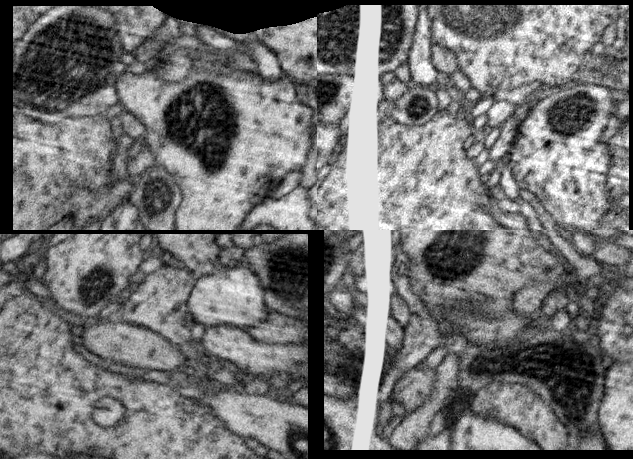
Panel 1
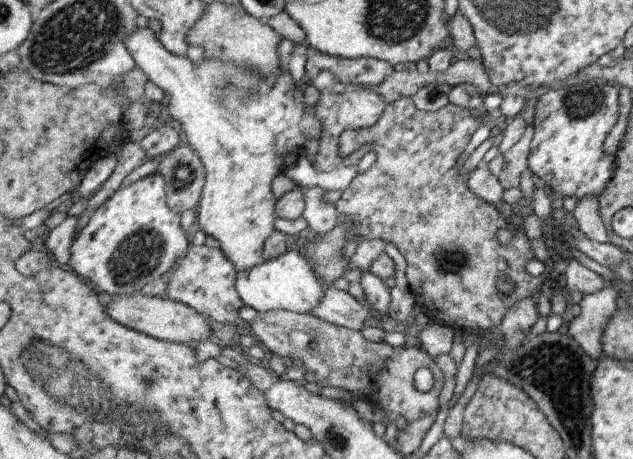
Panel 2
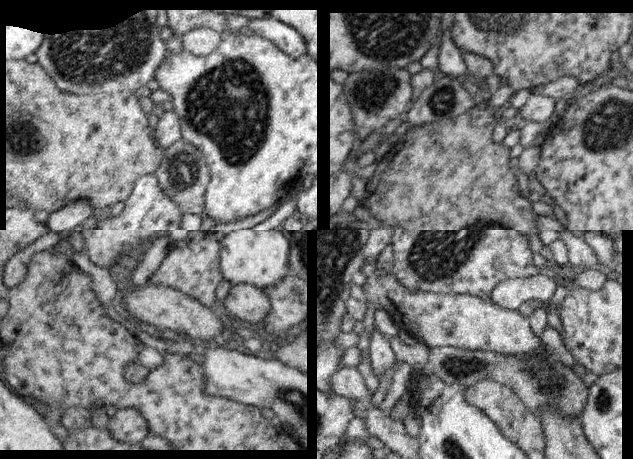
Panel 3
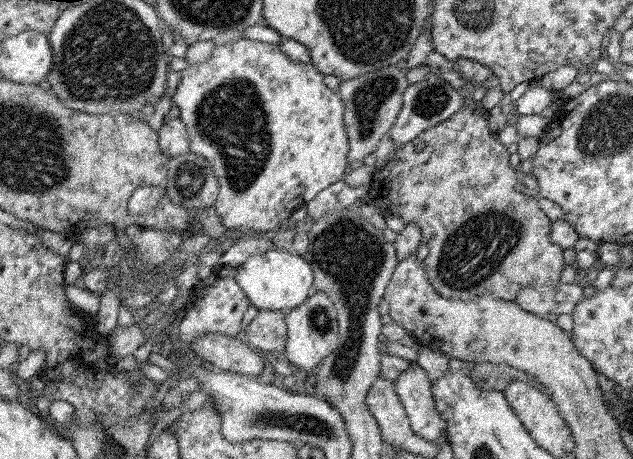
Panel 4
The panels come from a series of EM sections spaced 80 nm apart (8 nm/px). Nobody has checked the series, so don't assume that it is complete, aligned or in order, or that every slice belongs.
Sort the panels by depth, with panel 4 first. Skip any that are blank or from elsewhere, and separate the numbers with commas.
4, 3, 1, 2

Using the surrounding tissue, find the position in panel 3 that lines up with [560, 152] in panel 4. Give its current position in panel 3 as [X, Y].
[563, 155]

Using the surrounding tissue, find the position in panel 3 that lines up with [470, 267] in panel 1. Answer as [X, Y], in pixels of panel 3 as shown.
[454, 268]

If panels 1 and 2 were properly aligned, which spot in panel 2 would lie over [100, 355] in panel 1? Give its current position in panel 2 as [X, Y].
[139, 326]

